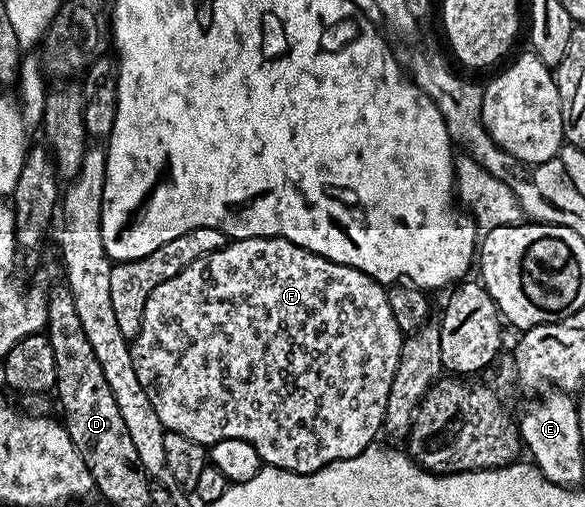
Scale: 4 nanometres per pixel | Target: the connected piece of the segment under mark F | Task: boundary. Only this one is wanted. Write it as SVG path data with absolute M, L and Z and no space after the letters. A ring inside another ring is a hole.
M237 238L228 241L227 245L221 247L220 250L205 256L201 260L193 260L193 264L189 264L189 268L177 272L177 276L173 276L173 280L165 280L165 284L157 284L157 288L153 288L153 292L149 292L149 300L145 300L145 312L141 320L141 328L130 343L130 350L137 379L141 382L141 388L149 396L149 404L153 404L153 412L157 412L157 416L161 416L161 424L164 430L181 436L189 436L189 440L200 442L204 448L210 448L214 442L220 442L221 440L245 440L249 444L253 444L253 448L257 448L260 463L276 466L282 470L291 470L295 474L312 474L314 470L328 466L330 462L349 460L353 456L357 456L364 448L372 445L378 439L375 437L378 434L380 436L381 431L384 429L383 417L385 416L386 400L389 398L389 388L392 387L393 374L397 372L398 358L401 356L404 339L405 335L401 332L401 328L397 328L397 320L393 320L393 311L389 308L384 283L374 282L369 276L365 276L365 272L361 272L357 268L337 264L325 256L309 252L284 238Z

